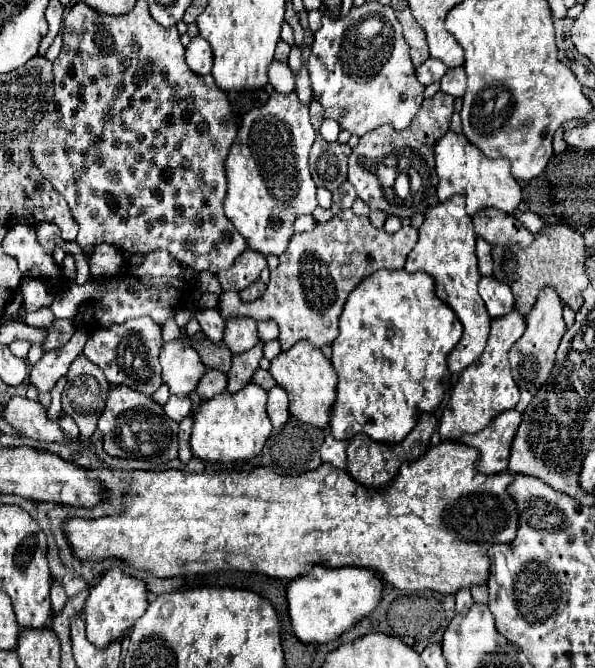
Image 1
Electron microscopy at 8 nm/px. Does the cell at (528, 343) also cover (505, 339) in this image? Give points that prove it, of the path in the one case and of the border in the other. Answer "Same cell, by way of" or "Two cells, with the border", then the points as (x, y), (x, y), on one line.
Two cells, with the border (520, 389), (513, 378), (508, 353), (513, 344), (525, 333), (526, 316)

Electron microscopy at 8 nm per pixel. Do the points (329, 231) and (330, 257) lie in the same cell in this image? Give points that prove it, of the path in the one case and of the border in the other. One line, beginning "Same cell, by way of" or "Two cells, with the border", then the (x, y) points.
Same cell, by way of (320, 244)

